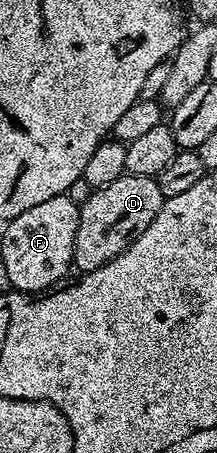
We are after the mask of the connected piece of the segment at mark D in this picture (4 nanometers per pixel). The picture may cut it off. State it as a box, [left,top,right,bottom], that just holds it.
[73,172,166,274]

